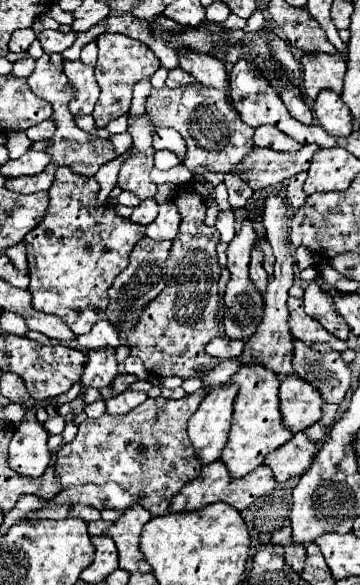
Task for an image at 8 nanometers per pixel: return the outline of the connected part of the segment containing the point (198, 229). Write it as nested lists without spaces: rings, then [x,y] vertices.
[[[181,189],[175,195],[175,203],[181,211],[181,225],[179,225],[179,233],[173,239],[169,257],[167,257],[167,285],[165,289],[153,299],[149,301],[141,315],[139,315],[139,323],[131,329],[119,329],[119,341],[129,345],[131,355],[139,357],[143,361],[143,365],[147,367],[147,371],[155,377],[173,377],[179,375],[181,379],[191,379],[191,377],[205,377],[213,367],[217,367],[221,361],[207,355],[205,353],[205,345],[219,335],[219,295],[217,295],[217,281],[219,281],[219,265],[217,265],[217,243],[219,243],[219,231],[215,227],[205,225],[205,211],[207,205],[205,201],[195,193],[195,191],[187,191]]]

